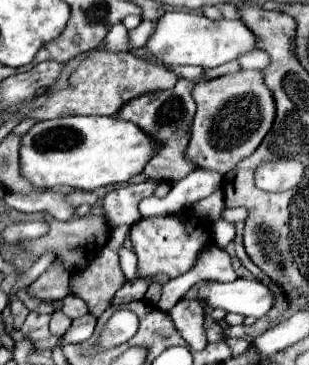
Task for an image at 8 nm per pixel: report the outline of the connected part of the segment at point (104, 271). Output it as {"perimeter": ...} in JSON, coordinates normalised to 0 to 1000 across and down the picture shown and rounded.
{"perimeter":[[[405,619],[372,625],[359,636],[353,663],[301,707],[288,734],[269,751],[249,751],[230,762],[243,805],[282,827],[307,871],[320,871],[340,855],[340,844],[353,838],[353,822],[405,778],[405,756],[385,723],[385,685],[398,679],[411,636],[417,625]]]}

